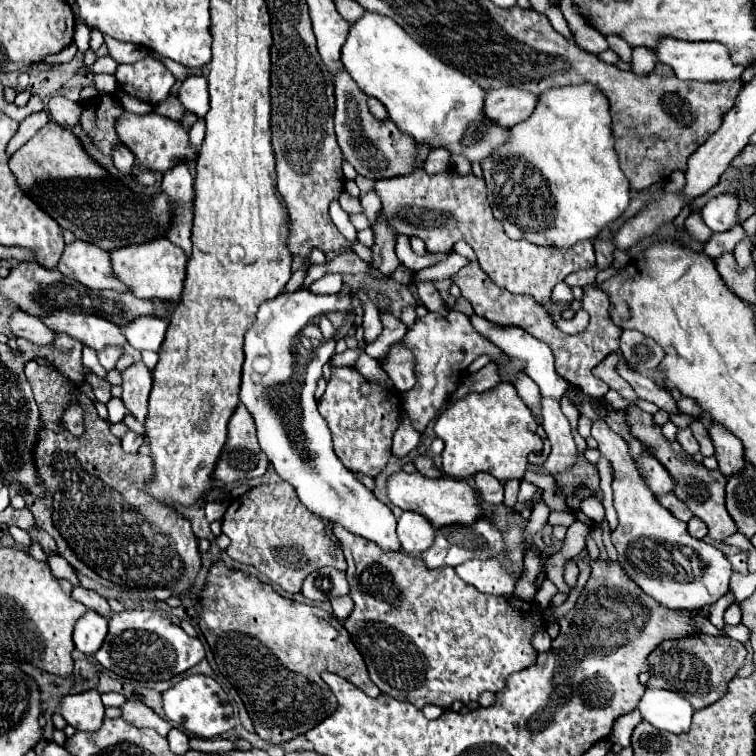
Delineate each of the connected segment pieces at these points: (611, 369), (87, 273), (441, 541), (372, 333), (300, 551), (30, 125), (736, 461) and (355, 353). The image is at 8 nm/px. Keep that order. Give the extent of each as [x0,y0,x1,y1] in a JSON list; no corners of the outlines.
[[593,354,635,398],[57,240,129,292],[421,518,505,568],[355,290,383,342],[223,482,345,594],[7,111,49,154],[709,424,743,476],[331,342,367,366]]

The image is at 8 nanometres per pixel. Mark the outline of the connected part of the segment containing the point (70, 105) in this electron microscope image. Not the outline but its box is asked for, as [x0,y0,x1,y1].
[47,96,85,128]

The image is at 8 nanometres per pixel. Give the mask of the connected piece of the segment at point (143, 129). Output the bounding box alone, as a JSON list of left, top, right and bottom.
[115,112,195,172]

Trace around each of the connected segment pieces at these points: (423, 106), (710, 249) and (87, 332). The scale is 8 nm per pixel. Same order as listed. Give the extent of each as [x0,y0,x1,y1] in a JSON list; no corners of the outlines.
[[341,12,509,162],[705,226,747,258],[39,312,125,350]]

